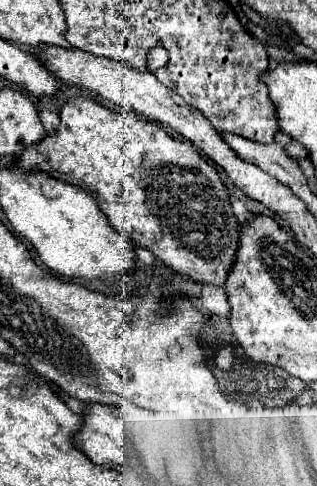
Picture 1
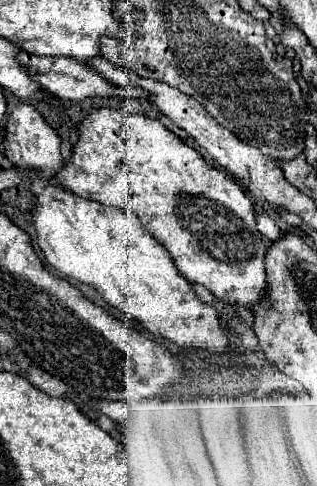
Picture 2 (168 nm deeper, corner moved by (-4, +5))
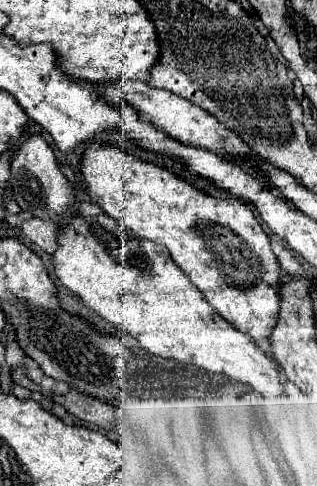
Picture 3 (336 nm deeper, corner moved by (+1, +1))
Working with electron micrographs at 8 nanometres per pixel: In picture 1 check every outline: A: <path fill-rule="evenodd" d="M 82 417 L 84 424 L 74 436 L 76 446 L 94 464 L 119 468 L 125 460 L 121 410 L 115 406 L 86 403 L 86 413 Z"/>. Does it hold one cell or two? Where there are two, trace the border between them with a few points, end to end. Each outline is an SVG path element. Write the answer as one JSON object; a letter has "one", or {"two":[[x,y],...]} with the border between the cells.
{"A":"one"}

